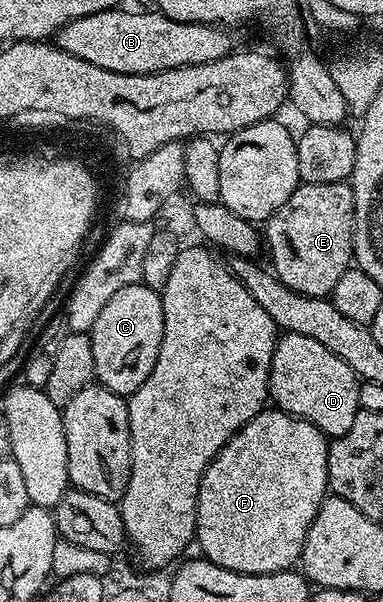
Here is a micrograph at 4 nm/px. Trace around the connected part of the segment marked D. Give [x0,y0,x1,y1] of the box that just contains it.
[267,331,361,437]

